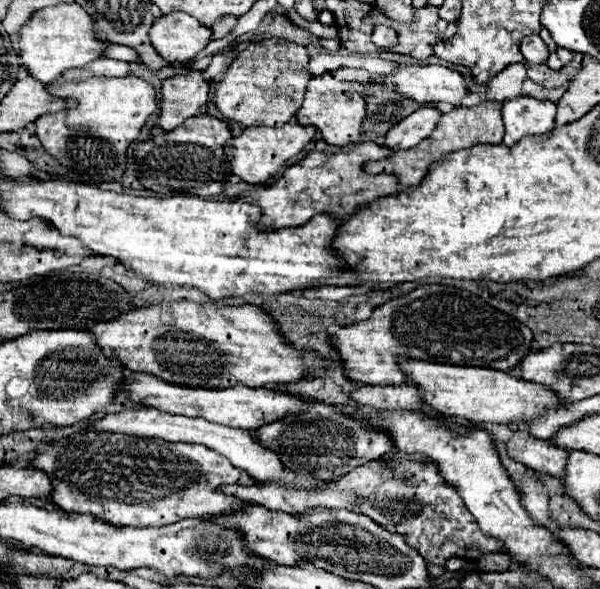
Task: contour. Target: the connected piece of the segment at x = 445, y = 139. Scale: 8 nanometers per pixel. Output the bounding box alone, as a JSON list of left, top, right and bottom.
[364,102,504,188]

